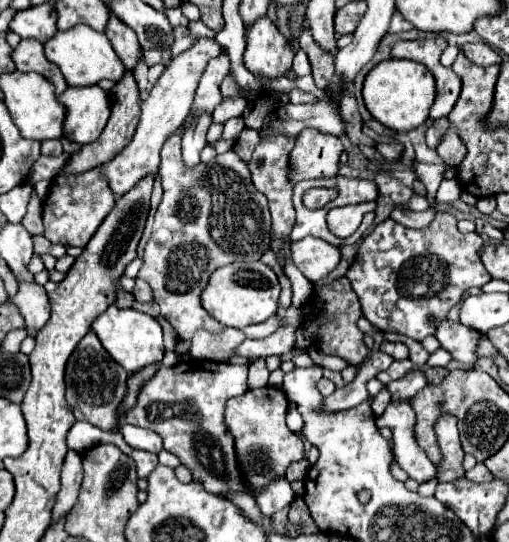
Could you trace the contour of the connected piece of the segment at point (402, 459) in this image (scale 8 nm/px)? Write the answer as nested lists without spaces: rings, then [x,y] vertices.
[[[410,398],[390,402],[382,416],[376,416],[378,428],[388,428],[394,440],[394,460],[416,482],[426,482],[436,474],[436,466],[428,460],[426,452],[418,446],[414,436],[414,410]]]

